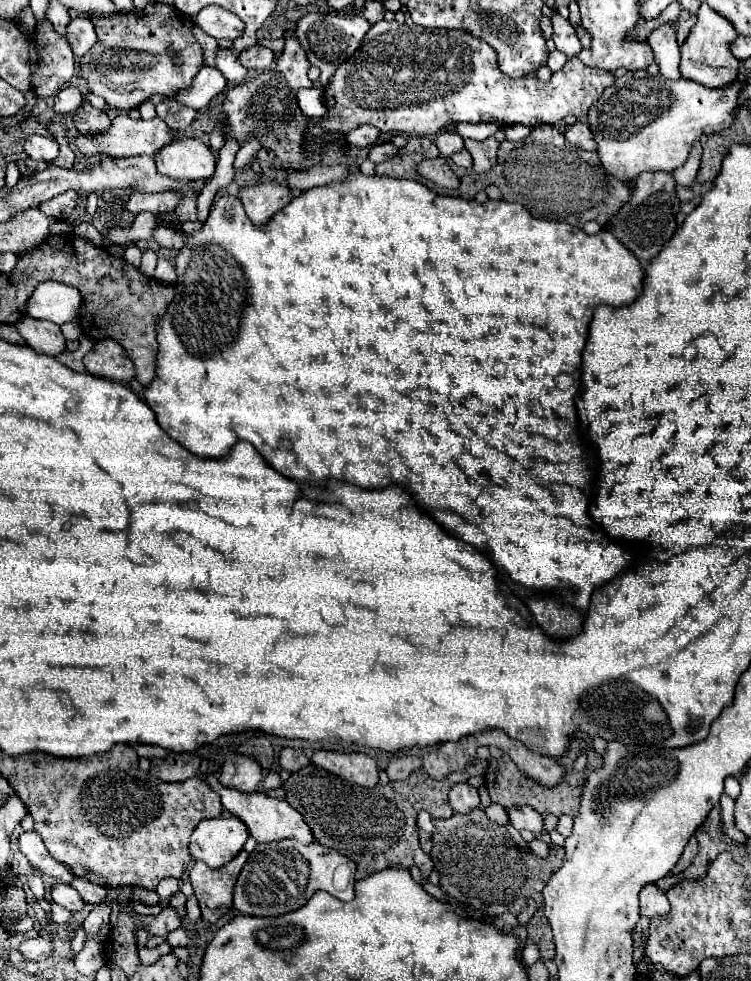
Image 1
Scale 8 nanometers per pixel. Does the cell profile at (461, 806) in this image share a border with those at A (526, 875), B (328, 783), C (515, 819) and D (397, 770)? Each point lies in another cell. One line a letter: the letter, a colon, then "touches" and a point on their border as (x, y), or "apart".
A: touches (467, 811)
B: touches (448, 792)
C: apart
D: apart

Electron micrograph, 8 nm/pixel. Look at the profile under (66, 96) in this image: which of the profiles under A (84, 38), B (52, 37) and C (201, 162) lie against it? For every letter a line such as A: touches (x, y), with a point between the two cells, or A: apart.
A: apart
B: touches (59, 89)
C: apart

